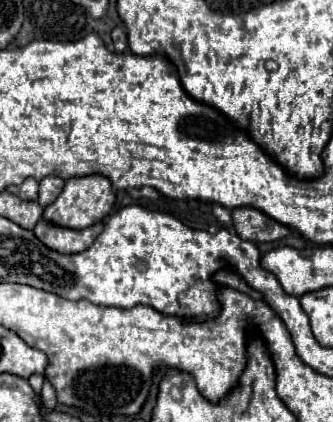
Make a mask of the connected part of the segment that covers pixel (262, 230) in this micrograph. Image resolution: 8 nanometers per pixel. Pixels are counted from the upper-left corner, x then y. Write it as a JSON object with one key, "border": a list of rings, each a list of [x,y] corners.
{"border":[[[253,207],[235,209],[233,223],[235,223],[235,231],[239,233],[239,237],[253,241],[253,243],[279,241],[293,233],[287,225],[271,219],[269,215],[265,215],[259,209],[253,209]]]}

